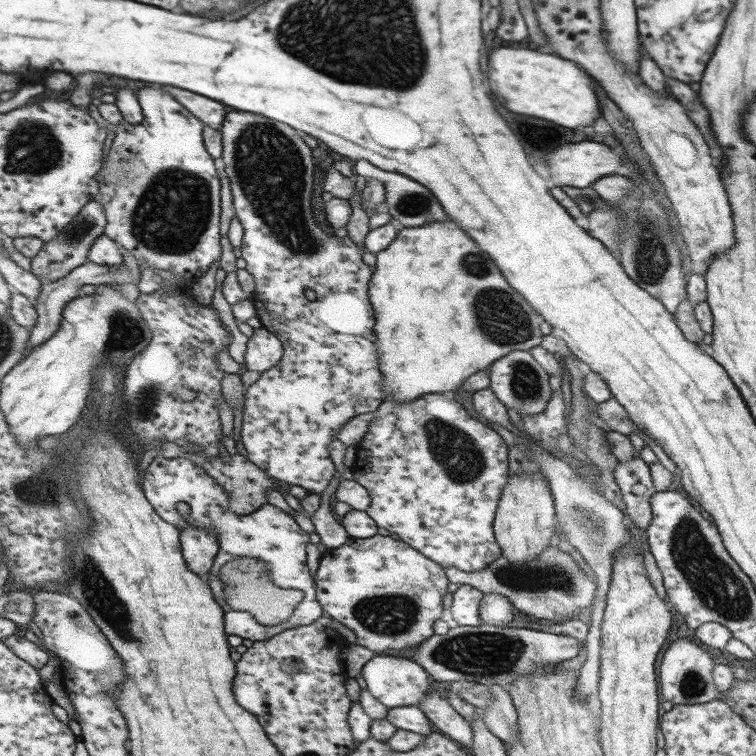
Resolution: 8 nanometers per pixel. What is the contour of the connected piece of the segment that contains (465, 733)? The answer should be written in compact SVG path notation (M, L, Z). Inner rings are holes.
M438 691L426 694L418 707L440 733L450 735L456 742L462 742L464 746L472 749L475 738L472 725L452 708L452 704L448 704L448 700L440 698Z

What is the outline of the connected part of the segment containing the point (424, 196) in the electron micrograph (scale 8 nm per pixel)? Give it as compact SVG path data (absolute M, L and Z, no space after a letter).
M392 174L383 185L388 212L405 227L420 227L450 218L434 194L408 175Z

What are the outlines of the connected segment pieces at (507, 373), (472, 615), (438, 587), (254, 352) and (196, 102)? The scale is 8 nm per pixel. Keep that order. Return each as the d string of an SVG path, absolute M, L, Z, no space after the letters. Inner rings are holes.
M512 351L489 366L489 388L504 403L522 415L542 412L553 391L549 384L549 374L531 355L530 351Z
M459 585L454 598L451 611L452 617L460 626L481 626L483 621L479 614L480 601L484 593L476 588Z
M376 534L370 538L351 537L348 543L340 547L328 547L319 561L320 564L316 571L318 601L320 601L322 607L325 608L326 614L330 615L332 619L341 622L346 628L350 628L350 630L356 634L358 645L364 646L364 648L368 648L368 650L372 650L372 652L378 655L386 650L414 650L435 633L432 632L432 624L436 624L436 622L442 618L442 610L444 610L444 608L442 608L442 600L444 600L446 588L448 588L448 574L446 574L445 567L434 562L430 557L422 554L407 542L395 540L390 536L382 536L380 534Z
M264 326L255 329L248 341L245 364L247 370L265 372L275 368L286 353L284 343L273 332Z
M166 86L166 90L172 92L178 98L178 102L182 102L194 116L198 116L207 126L212 126L218 131L222 129L222 122L224 122L226 112L229 110L225 104L206 95L182 90L176 86Z

